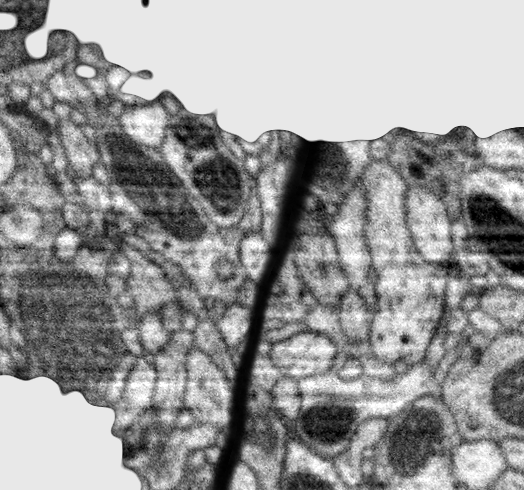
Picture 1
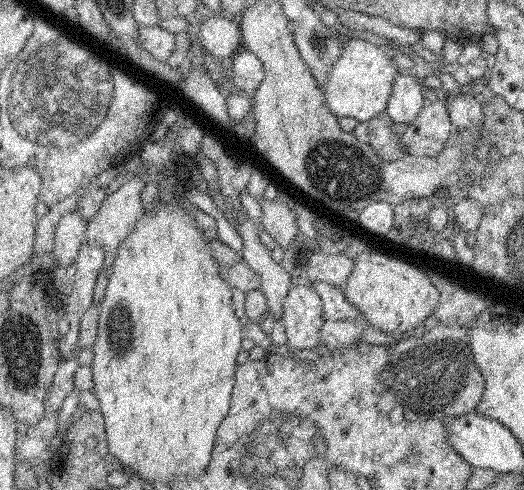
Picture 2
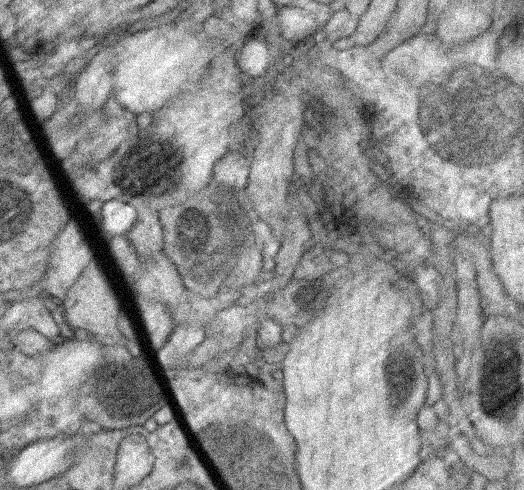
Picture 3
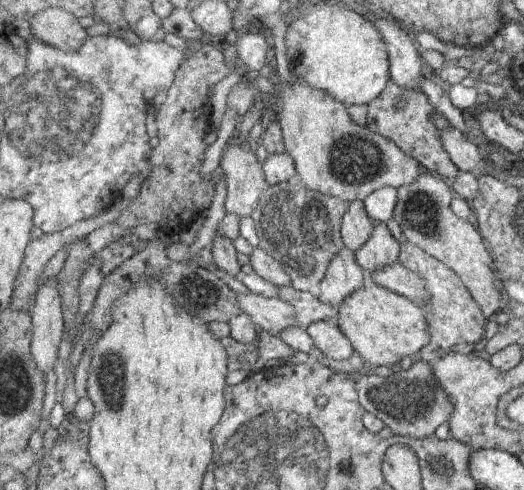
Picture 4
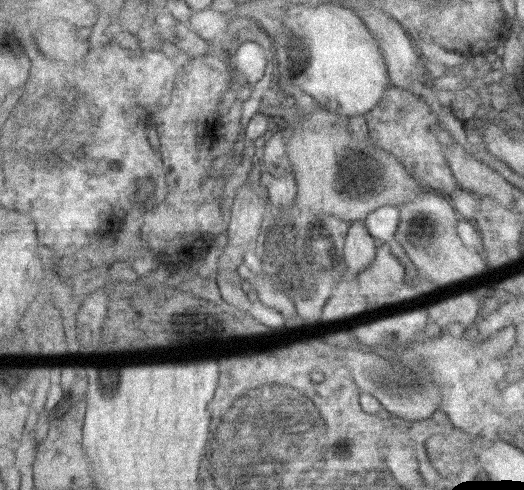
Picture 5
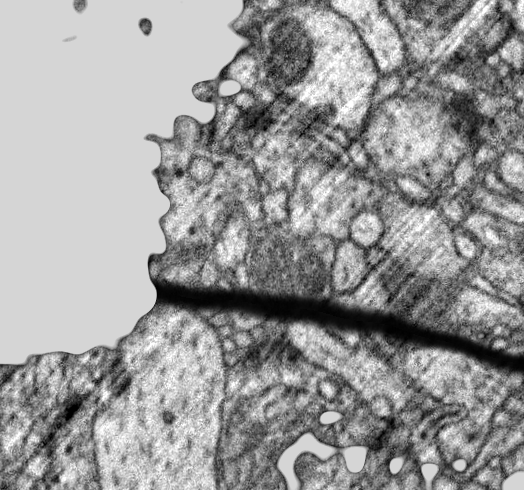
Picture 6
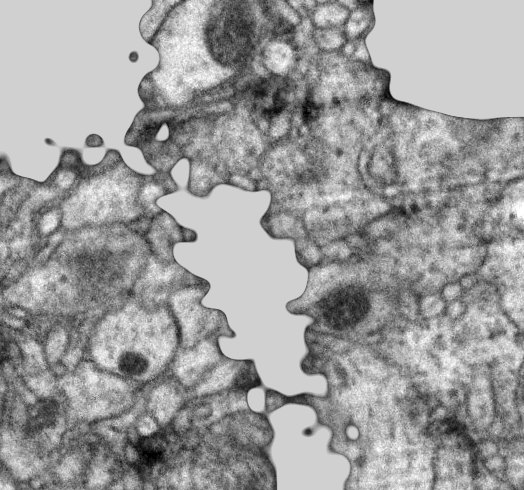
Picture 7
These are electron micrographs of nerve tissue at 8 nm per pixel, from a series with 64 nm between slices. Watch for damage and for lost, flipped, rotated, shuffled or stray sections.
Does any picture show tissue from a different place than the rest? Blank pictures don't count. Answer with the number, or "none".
1

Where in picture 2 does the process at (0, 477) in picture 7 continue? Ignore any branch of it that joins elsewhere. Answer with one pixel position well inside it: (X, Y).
(486, 444)

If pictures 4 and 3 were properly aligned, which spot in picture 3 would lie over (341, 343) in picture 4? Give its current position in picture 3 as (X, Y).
(167, 352)

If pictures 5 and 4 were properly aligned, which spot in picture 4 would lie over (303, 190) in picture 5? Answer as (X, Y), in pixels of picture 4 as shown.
(300, 173)

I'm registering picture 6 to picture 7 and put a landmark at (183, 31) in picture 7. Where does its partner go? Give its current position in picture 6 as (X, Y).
(337, 44)

